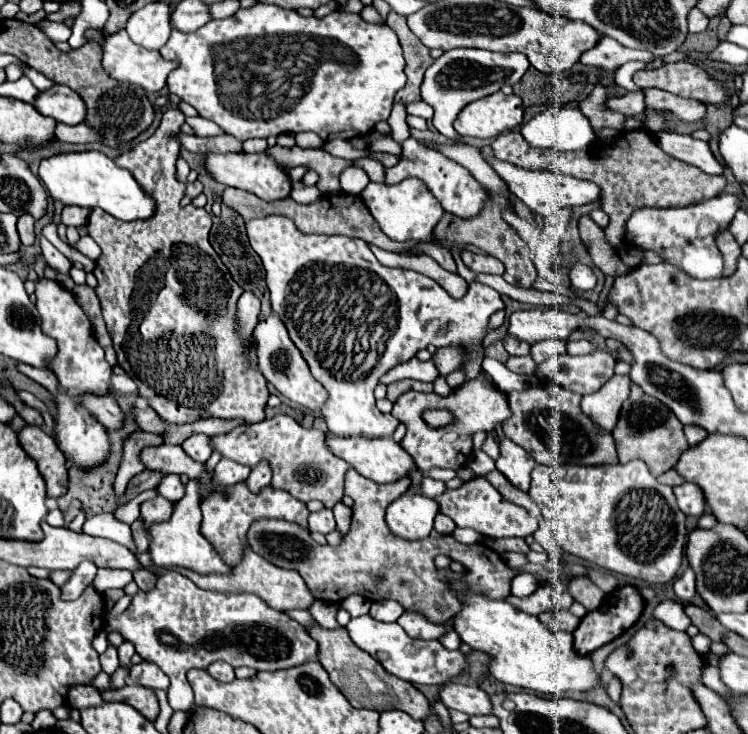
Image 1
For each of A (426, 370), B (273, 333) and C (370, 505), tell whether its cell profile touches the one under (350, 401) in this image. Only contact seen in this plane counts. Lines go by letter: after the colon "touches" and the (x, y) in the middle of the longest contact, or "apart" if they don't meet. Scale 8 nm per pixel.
A: touches (395, 366)
B: touches (303, 359)
C: apart

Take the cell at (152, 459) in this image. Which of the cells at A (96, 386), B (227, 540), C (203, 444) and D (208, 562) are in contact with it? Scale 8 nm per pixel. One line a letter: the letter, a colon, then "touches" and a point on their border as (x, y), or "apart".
A: apart
B: touches (216, 492)
C: touches (191, 456)
D: touches (197, 489)

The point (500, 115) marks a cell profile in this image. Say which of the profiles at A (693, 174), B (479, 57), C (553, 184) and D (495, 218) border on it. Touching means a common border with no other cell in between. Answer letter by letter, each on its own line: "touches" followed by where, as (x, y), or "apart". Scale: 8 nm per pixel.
A: touches (504, 132)
B: touches (468, 104)
C: apart
D: apart

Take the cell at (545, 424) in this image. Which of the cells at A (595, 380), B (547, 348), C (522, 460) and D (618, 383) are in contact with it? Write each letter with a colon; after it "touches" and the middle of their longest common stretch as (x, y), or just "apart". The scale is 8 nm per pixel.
A: touches (570, 390)
B: apart
C: touches (517, 444)
D: touches (590, 418)

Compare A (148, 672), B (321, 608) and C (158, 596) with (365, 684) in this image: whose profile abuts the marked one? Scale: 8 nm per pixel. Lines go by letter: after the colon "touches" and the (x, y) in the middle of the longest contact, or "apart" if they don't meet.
A: apart
B: touches (326, 627)
C: touches (314, 640)

